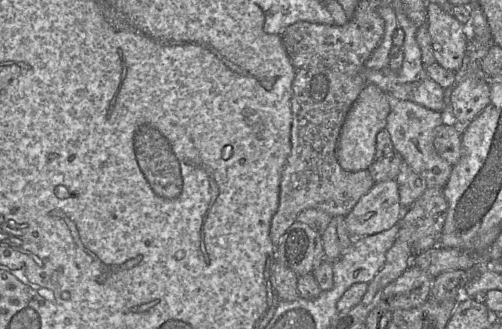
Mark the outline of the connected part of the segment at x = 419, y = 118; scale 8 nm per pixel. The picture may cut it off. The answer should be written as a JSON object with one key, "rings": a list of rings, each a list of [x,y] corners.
{"rings":[[[387,94],[390,112],[387,116],[385,130],[390,134],[394,151],[419,175],[428,187],[444,188],[452,172],[453,165],[440,157],[434,149],[434,130],[442,124],[454,124],[451,113],[443,115],[407,100],[400,100]]]}

